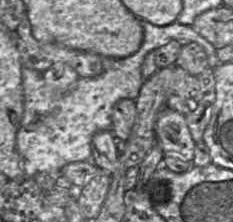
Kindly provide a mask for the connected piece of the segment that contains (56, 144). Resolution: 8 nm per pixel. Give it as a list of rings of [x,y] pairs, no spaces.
[[[140,19],[143,40],[139,49],[126,57],[115,59],[112,66],[94,78],[81,78],[67,90],[55,90],[47,85],[43,73],[22,66],[22,86],[24,91],[24,115],[16,136],[16,146],[24,161],[25,175],[33,178],[39,172],[58,176],[63,166],[72,162],[93,163],[91,141],[99,131],[112,131],[112,110],[121,99],[135,100],[144,82],[142,64],[146,55],[171,40],[181,45],[195,42],[206,52],[210,67],[217,64],[216,49],[191,26],[176,21],[165,26],[157,26]]]

